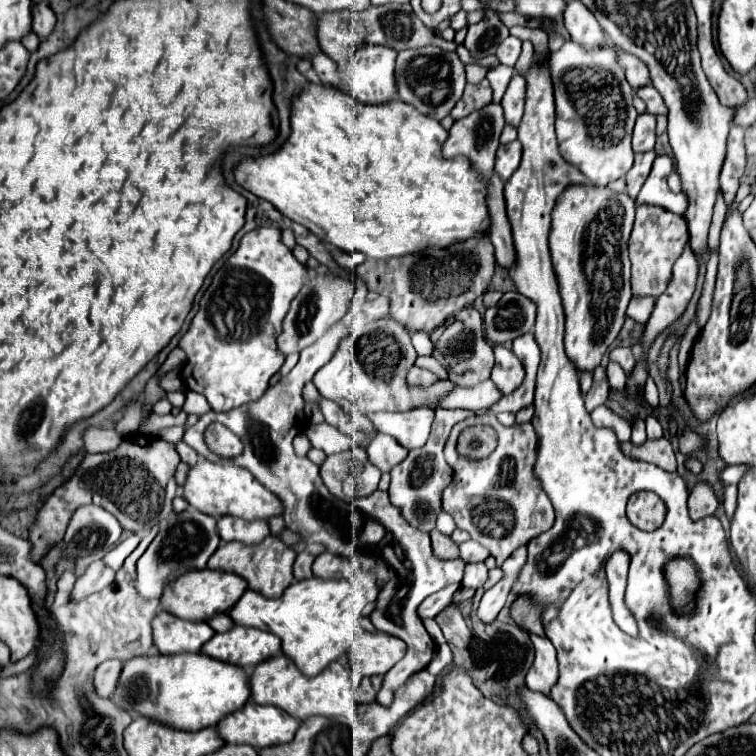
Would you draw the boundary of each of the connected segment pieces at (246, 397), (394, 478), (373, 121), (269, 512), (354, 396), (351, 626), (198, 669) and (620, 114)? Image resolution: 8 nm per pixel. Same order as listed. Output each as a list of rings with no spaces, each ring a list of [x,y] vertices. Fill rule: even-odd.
[[[259,227],[245,233],[239,249],[215,273],[213,283],[199,303],[199,311],[193,317],[189,331],[179,339],[179,347],[187,355],[187,365],[181,371],[185,387],[205,395],[211,409],[215,411],[231,411],[239,405],[257,401],[267,391],[269,379],[283,365],[285,357],[275,351],[275,335],[279,335],[283,315],[287,315],[291,301],[305,283],[305,277],[307,267],[293,257],[287,245],[283,245],[279,227]]]
[[[435,409],[435,421],[433,421],[429,441],[419,449],[411,449],[407,457],[391,469],[391,485],[389,485],[391,503],[401,507],[403,515],[413,527],[421,527],[427,533],[435,527],[435,517],[441,505],[439,493],[451,481],[451,467],[443,459],[443,445],[447,441],[451,427],[469,415],[471,411],[467,409]]]
[[[305,83],[301,87],[301,93],[293,97],[291,101],[291,133],[285,139],[283,147],[279,147],[275,153],[271,155],[263,155],[263,157],[249,157],[249,159],[241,159],[233,171],[237,185],[241,185],[243,189],[251,191],[253,195],[273,203],[285,217],[305,225],[311,233],[315,233],[321,241],[331,243],[341,251],[359,251],[367,257],[373,259],[387,259],[387,257],[399,257],[405,255],[409,251],[419,251],[427,245],[447,245],[453,243],[455,239],[467,239],[471,235],[477,235],[479,231],[483,231],[487,227],[487,207],[485,207],[485,185],[483,181],[475,175],[475,171],[471,169],[471,165],[467,163],[467,159],[459,157],[459,159],[445,159],[441,155],[441,145],[443,139],[447,139],[447,131],[441,131],[439,121],[421,115],[419,111],[415,111],[415,107],[403,103],[401,99],[391,99],[387,103],[379,103],[379,105],[365,105],[359,103],[353,95],[347,95],[343,89],[333,87],[333,85],[323,85],[323,83]]]
[[[203,457],[187,473],[187,481],[183,485],[183,499],[191,507],[215,519],[219,519],[221,515],[237,515],[247,521],[253,521],[253,519],[269,519],[273,515],[281,515],[279,499],[271,491],[267,491],[245,467],[237,467],[225,461],[213,463]]]
[[[393,319],[371,321],[363,327],[361,335],[347,335],[329,363],[325,363],[313,377],[315,387],[325,399],[341,403],[347,411],[355,413],[375,413],[375,411],[411,411],[423,407],[427,401],[435,401],[447,391],[453,389],[453,383],[447,387],[429,387],[425,395],[421,389],[411,389],[405,383],[405,375],[413,365],[417,353],[411,345],[409,333],[403,325]]]
[[[311,577],[295,581],[279,599],[269,599],[247,589],[229,615],[233,623],[279,635],[283,653],[291,655],[305,675],[317,675],[329,663],[337,661],[343,653],[347,653],[347,647],[359,635],[359,631],[365,631],[361,627],[363,603],[351,595],[349,579]]]
[[[181,653],[181,655],[155,655],[155,657],[135,657],[125,661],[123,673],[119,677],[119,687],[111,697],[125,711],[137,711],[141,715],[151,715],[151,719],[163,719],[183,731],[199,731],[203,727],[215,727],[225,715],[241,709],[251,697],[249,677],[243,667],[217,661],[201,653]]]
[[[565,41],[563,47],[549,57],[557,107],[555,131],[561,155],[597,187],[605,187],[607,183],[625,177],[633,165],[631,131],[637,111],[633,107],[631,85],[625,81],[615,53],[617,49],[613,45],[595,51],[583,51],[583,47],[577,43]]]

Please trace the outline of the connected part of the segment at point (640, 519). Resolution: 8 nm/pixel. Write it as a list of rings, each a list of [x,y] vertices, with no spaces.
[[[637,491],[629,497],[627,517],[637,528],[650,531],[650,526],[660,526],[667,515],[667,505],[653,491]]]

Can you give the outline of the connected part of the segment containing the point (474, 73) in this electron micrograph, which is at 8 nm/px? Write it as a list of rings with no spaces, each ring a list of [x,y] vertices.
[[[471,63],[471,65],[465,67],[465,71],[467,71],[467,81],[471,81],[471,83],[481,83],[481,81],[485,79],[485,75],[489,73],[489,67]]]

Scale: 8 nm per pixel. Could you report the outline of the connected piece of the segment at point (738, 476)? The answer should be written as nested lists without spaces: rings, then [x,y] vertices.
[[[739,463],[739,465],[729,465],[725,471],[723,471],[723,483],[725,485],[731,485],[731,483],[739,483],[743,479],[743,475],[747,473],[747,463]]]

